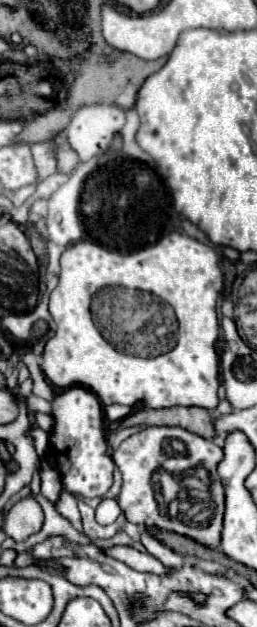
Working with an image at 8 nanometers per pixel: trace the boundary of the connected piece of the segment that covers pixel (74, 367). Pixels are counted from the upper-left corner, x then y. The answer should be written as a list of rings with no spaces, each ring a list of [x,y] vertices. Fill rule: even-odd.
[[[170,232],[156,244],[130,252],[110,252],[94,242],[78,242],[60,258],[60,280],[50,294],[50,316],[56,322],[56,334],[44,346],[40,372],[46,380],[64,390],[68,386],[84,386],[96,398],[108,404],[134,406],[142,402],[146,408],[200,406],[214,410],[218,406],[218,354],[212,338],[218,338],[216,300],[224,288],[218,254],[182,232]],[[104,286],[144,286],[172,306],[178,320],[178,344],[156,358],[138,358],[116,352],[98,332],[90,314],[94,292]]]

